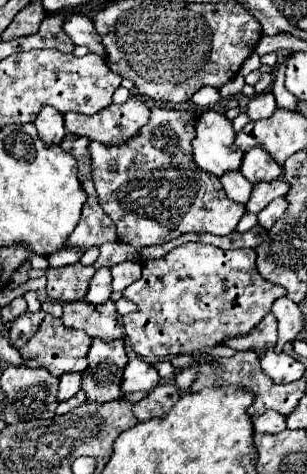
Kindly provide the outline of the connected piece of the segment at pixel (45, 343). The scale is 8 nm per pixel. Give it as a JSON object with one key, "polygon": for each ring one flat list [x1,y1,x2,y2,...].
{"polygon":[[46,315,44,321,40,323,40,329,26,343,26,347,20,349,20,353,22,353,24,365,28,365,28,367,46,367,52,375,60,377,64,373,84,371,86,369,86,365,88,365,86,355,88,355,90,343,92,343,92,339,86,333,82,333,78,329,76,331,74,329,66,329,60,319,56,319,52,315]]}

